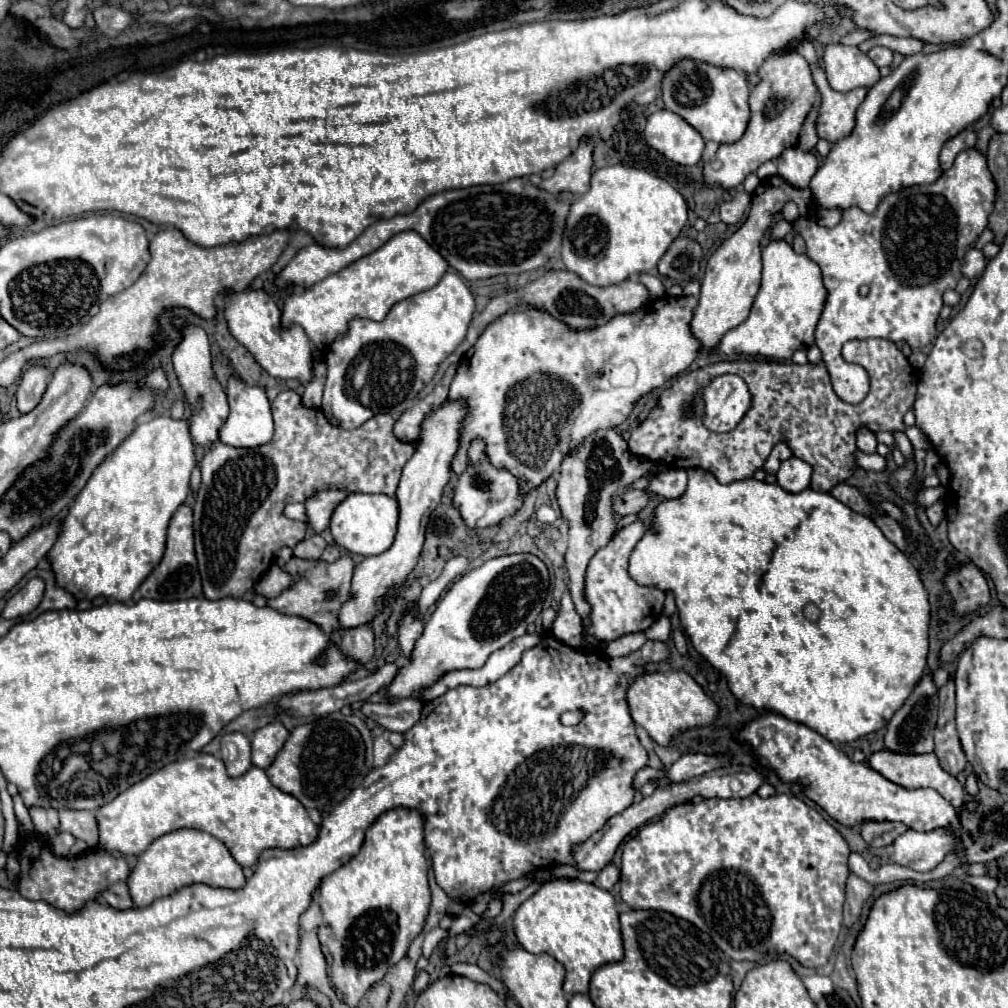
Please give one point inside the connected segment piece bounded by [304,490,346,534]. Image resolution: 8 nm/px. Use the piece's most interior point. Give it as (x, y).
(319, 508)

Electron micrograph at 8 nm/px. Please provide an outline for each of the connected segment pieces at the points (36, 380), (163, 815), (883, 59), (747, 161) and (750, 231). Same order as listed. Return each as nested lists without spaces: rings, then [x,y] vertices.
[[[32,366],[24,374],[24,378],[16,390],[16,402],[18,402],[20,414],[26,414],[38,406],[40,398],[46,392],[48,380],[50,380],[50,372],[42,366]]]
[[[198,754],[196,758],[172,762],[170,766],[164,766],[162,770],[150,774],[142,782],[130,786],[126,792],[118,794],[112,802],[104,804],[98,814],[98,826],[100,826],[100,848],[108,852],[120,852],[120,854],[142,854],[156,838],[182,830],[182,828],[194,828],[208,832],[216,836],[220,842],[226,844],[226,848],[232,852],[234,860],[240,866],[254,868],[258,862],[258,856],[266,848],[298,848],[298,846],[310,846],[318,838],[318,826],[310,820],[306,808],[290,794],[276,788],[264,770],[252,766],[244,776],[230,778],[224,770],[224,762],[212,754]]]
[[[876,46],[876,48],[872,48],[872,50],[868,52],[868,58],[870,58],[878,68],[890,66],[890,64],[892,64],[892,50],[882,48],[882,46]]]
[[[786,54],[772,58],[764,62],[764,66],[758,72],[762,76],[762,82],[754,86],[750,92],[750,122],[744,132],[744,136],[734,144],[722,144],[712,158],[710,164],[704,164],[702,176],[706,186],[722,186],[726,190],[736,188],[744,182],[744,178],[758,170],[760,164],[774,160],[780,156],[784,148],[798,144],[800,128],[814,104],[814,98],[818,94],[808,62],[798,54]]]
[[[772,176],[768,180],[762,180],[760,186],[752,194],[752,212],[744,226],[734,232],[708,260],[704,278],[700,282],[700,296],[698,296],[698,306],[694,308],[694,316],[690,322],[690,332],[692,336],[700,342],[700,350],[712,354],[722,340],[722,336],[740,326],[752,308],[754,296],[760,288],[760,274],[762,274],[762,250],[760,250],[760,240],[764,232],[770,228],[774,214],[780,212],[780,208],[788,202],[794,200],[798,208],[802,210],[802,216],[806,212],[806,206],[810,202],[810,190],[808,188],[794,188],[788,182],[784,182],[780,176]]]

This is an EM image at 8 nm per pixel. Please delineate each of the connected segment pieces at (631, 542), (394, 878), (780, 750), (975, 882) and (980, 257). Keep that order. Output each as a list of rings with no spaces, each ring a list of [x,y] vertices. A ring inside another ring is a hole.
[[[642,522],[624,526],[612,536],[612,540],[604,548],[600,548],[590,558],[586,578],[584,578],[584,600],[590,604],[590,614],[584,630],[588,636],[600,642],[612,642],[620,636],[642,632],[662,616],[664,592],[658,590],[656,586],[640,586],[628,574],[628,558],[646,532],[648,526]]]
[[[392,808],[380,814],[368,826],[360,852],[336,872],[328,874],[320,884],[322,924],[318,928],[318,936],[322,952],[328,958],[328,970],[332,982],[336,984],[336,992],[348,1006],[356,1006],[364,992],[372,984],[380,982],[388,968],[392,968],[400,958],[406,956],[410,942],[424,928],[430,908],[428,862],[424,858],[424,850],[426,846],[422,814],[414,808]]]
[[[766,712],[750,720],[742,726],[736,738],[750,748],[762,766],[772,768],[772,772],[776,772],[782,782],[802,784],[806,796],[820,804],[836,822],[844,824],[846,828],[856,828],[864,822],[890,820],[904,822],[912,830],[930,832],[960,820],[958,810],[948,804],[936,790],[906,790],[886,780],[868,764],[852,762],[842,750],[838,750],[812,728],[792,722],[780,714]]]
[[[969,876],[967,878],[967,883],[973,887],[974,891],[980,893],[993,892],[994,888],[998,886],[998,882],[996,882],[996,880],[986,878],[986,876]]]
[[[970,248],[968,252],[966,252],[966,256],[962,258],[962,266],[960,266],[960,272],[962,272],[962,276],[966,276],[966,278],[978,278],[982,272],[984,272],[984,268],[986,268],[986,256],[980,252],[980,250],[976,250],[976,248]]]

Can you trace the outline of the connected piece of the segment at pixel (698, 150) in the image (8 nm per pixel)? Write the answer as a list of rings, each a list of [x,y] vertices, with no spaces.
[[[658,110],[648,118],[646,142],[668,160],[682,166],[698,164],[704,152],[700,132],[670,110]]]

